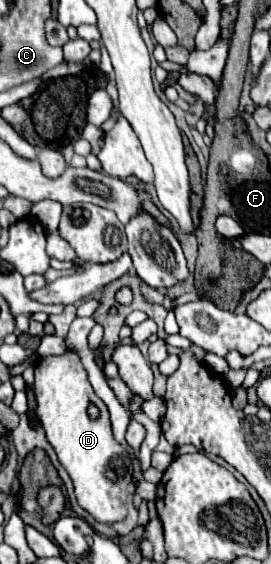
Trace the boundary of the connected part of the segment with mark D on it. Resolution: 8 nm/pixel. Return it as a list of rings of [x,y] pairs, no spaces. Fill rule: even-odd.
[[[75,352],[41,358],[34,366],[33,390],[36,416],[45,430],[47,442],[53,446],[61,466],[69,472],[77,502],[97,522],[115,524],[127,516],[127,486],[131,484],[131,458],[127,450],[113,438],[109,410],[95,394],[87,380],[87,372]],[[95,402],[101,410],[97,420],[87,416],[87,404]]]

